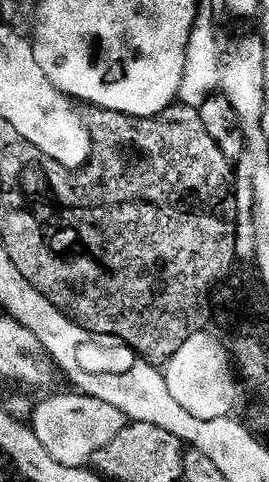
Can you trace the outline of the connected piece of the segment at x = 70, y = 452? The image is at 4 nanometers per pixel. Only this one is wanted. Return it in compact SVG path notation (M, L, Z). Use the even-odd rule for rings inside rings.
M72 390L49 396L34 405L29 422L45 450L66 466L86 465L96 450L107 444L125 424L122 411L110 402Z

